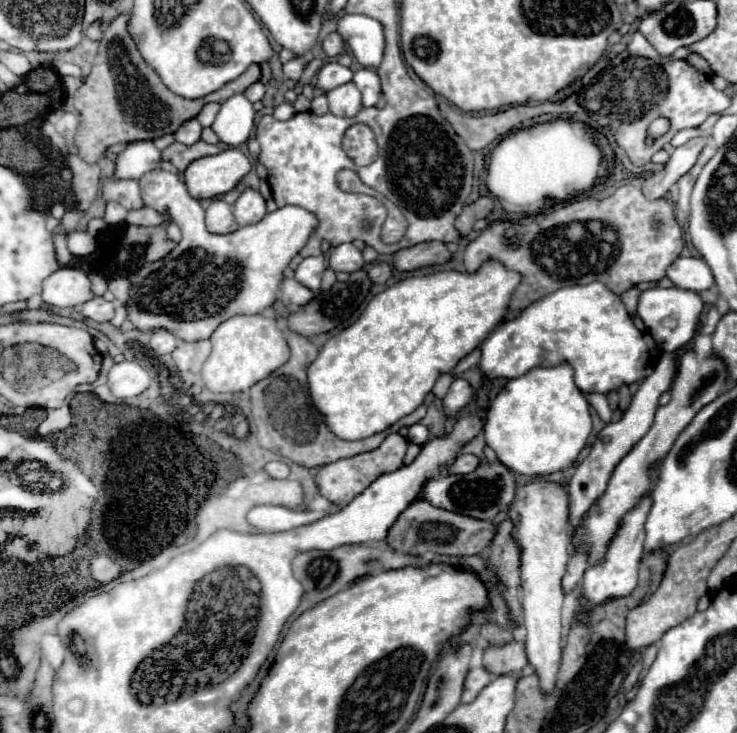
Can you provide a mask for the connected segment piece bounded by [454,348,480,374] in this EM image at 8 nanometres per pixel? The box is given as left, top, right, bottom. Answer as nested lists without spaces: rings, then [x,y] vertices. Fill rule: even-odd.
[[[480,348],[472,350],[470,354],[466,354],[466,356],[458,362],[458,366],[454,368],[454,372],[456,372],[456,374],[462,374],[462,372],[466,372],[466,370],[474,368],[478,362],[480,362]]]

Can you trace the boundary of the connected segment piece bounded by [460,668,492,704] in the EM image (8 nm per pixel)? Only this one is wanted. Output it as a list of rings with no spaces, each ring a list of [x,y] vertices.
[[[472,668],[468,672],[468,676],[466,676],[466,684],[464,684],[464,692],[462,692],[462,700],[460,702],[462,704],[472,702],[480,694],[480,690],[490,684],[490,680],[492,680],[492,674],[488,670]]]

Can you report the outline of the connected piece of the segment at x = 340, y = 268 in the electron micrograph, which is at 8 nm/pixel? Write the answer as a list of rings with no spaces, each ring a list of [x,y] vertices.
[[[342,244],[330,250],[330,268],[334,272],[354,272],[364,266],[362,252],[354,244]]]

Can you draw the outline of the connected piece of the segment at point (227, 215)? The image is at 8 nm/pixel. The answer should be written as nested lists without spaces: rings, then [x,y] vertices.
[[[214,200],[206,210],[206,228],[212,234],[230,234],[238,230],[238,224],[232,214],[232,206],[222,200]]]

